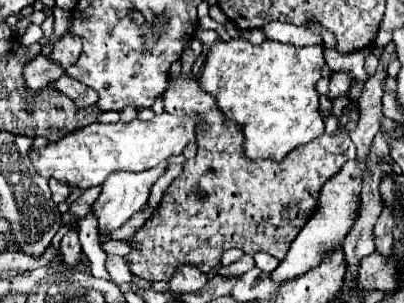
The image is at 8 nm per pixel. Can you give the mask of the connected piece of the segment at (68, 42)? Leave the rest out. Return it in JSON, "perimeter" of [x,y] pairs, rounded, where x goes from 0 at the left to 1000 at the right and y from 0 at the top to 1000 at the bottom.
{"perimeter":[[[163,106],[134,152],[124,191],[149,205],[158,224],[168,224],[173,211],[183,211],[183,198],[193,198],[203,172],[203,125],[193,125],[188,112],[178,106]]]}

